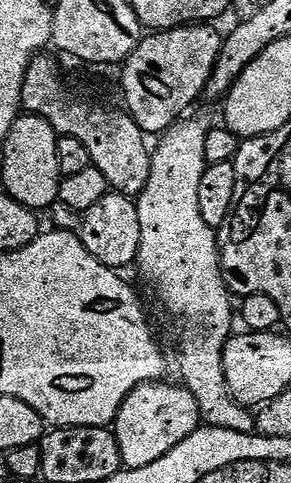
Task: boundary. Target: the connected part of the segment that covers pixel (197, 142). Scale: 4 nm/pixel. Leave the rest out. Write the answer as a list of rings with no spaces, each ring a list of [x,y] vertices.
[[[187,119],[168,128],[159,140],[161,143],[157,147],[155,144],[150,181],[136,199],[138,221],[142,224],[138,268],[160,290],[165,305],[184,322],[184,327],[188,330],[188,336],[180,343],[179,382],[194,397],[201,420],[210,427],[251,435],[256,431],[256,415],[232,396],[224,372],[224,346],[228,344],[229,336],[234,331],[234,299],[224,283],[217,232],[210,225],[206,225],[206,221],[202,221],[202,213],[198,210],[198,189],[201,188],[202,173],[210,166],[206,157],[206,137],[210,123],[204,119]]]

